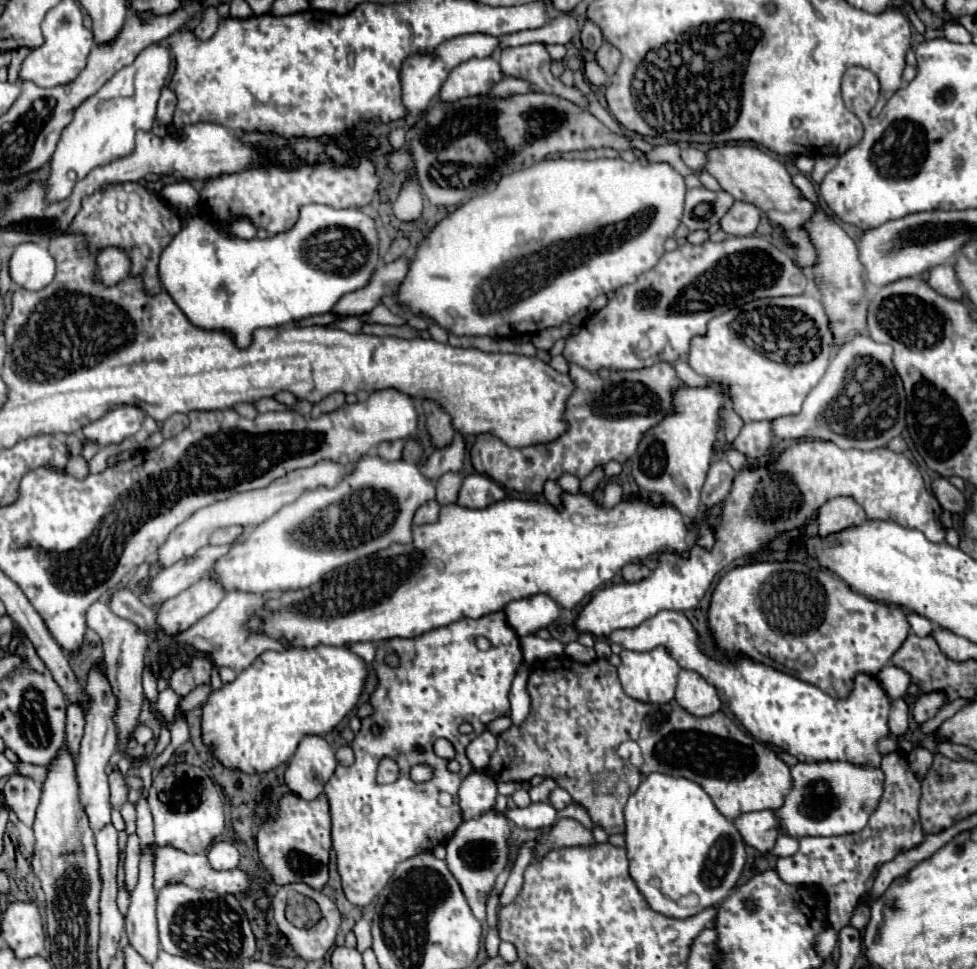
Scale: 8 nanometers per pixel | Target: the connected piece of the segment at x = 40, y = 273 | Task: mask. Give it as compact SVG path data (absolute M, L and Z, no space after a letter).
M20 244L14 248L8 272L16 286L26 290L42 290L54 278L54 258L38 244Z

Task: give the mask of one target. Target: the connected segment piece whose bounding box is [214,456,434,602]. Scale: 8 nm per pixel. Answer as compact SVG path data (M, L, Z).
M362 456L362 460L356 462L354 472L344 476L334 488L316 488L314 492L304 492L294 504L278 510L270 520L246 534L242 542L234 544L232 550L216 562L214 576L226 590L256 592L266 596L266 602L272 594L308 588L334 568L388 548L392 542L410 542L412 516L428 500L434 500L434 484L430 478L422 476L416 464L406 460L388 462L380 456Z

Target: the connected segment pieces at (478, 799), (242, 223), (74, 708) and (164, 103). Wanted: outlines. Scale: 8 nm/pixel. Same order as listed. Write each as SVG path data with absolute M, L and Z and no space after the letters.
M472 772L470 776L466 776L458 792L464 820L476 818L496 806L496 800L492 800L490 796L490 786L496 786L496 782L484 772Z
M238 218L230 224L230 232L242 240L252 240L256 238L256 228L248 218Z
M82 702L68 704L66 708L66 746L72 754L78 754L84 734L84 706Z
M166 86L162 90L162 96L158 100L158 112L156 112L156 120L164 126L168 126L172 122L172 116L174 116L174 108L176 108L176 102L178 98L174 96L174 92Z

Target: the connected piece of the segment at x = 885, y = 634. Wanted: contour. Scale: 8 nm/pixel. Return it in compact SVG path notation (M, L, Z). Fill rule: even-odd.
M758 562L738 566L724 574L712 592L708 624L714 632L716 642L724 646L724 654L734 656L736 652L744 652L746 656L768 666L782 664L788 670L796 670L804 682L810 682L836 698L848 696L854 686L854 676L858 672L876 676L880 668L888 662L888 658L892 658L892 654L902 646L910 632L910 624L900 606L888 606L870 600L846 586L838 576L818 568L810 568L800 562ZM822 592L826 592L826 616L822 616Z

